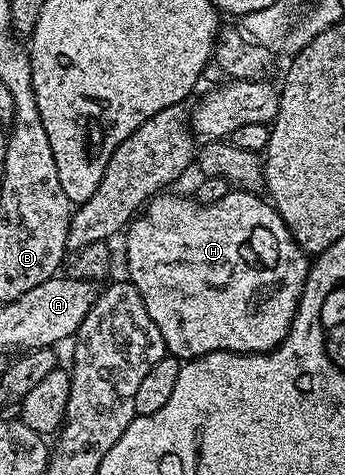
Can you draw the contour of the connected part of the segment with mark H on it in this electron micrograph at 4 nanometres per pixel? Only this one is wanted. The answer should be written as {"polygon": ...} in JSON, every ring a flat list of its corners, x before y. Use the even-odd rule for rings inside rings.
{"polygon":[[162,191,150,198,144,208,130,222,125,230,126,237,126,269,131,285,140,291,140,299,144,299,144,307,148,307,148,315,152,315,152,323,160,327,160,335,166,344,169,356,191,361,193,357,203,357,206,353,269,353,288,335,290,325,298,313,298,300,302,297,306,277,310,273,311,262,308,254,298,246,296,239,290,234,290,228,278,214,269,200,261,201,254,191,231,191,211,205,192,203,189,196,177,197,174,191]]}

